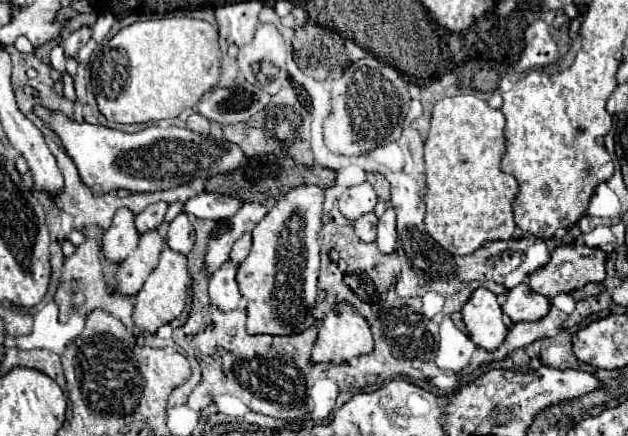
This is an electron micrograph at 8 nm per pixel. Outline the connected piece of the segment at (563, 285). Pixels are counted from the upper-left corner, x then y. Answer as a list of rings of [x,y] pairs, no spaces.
[[[572,243],[572,245],[560,245],[552,251],[552,257],[546,267],[534,271],[528,277],[528,285],[532,291],[544,295],[544,297],[554,297],[558,293],[572,293],[586,283],[602,283],[606,279],[606,253],[602,249],[590,249],[584,243]]]

